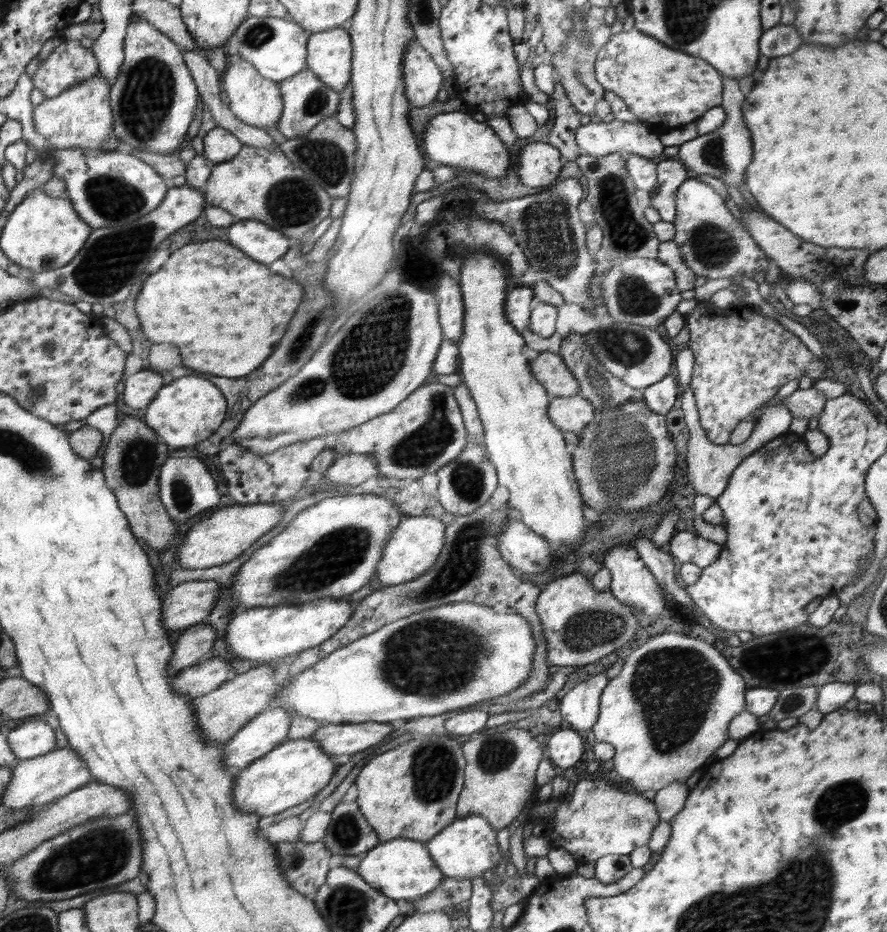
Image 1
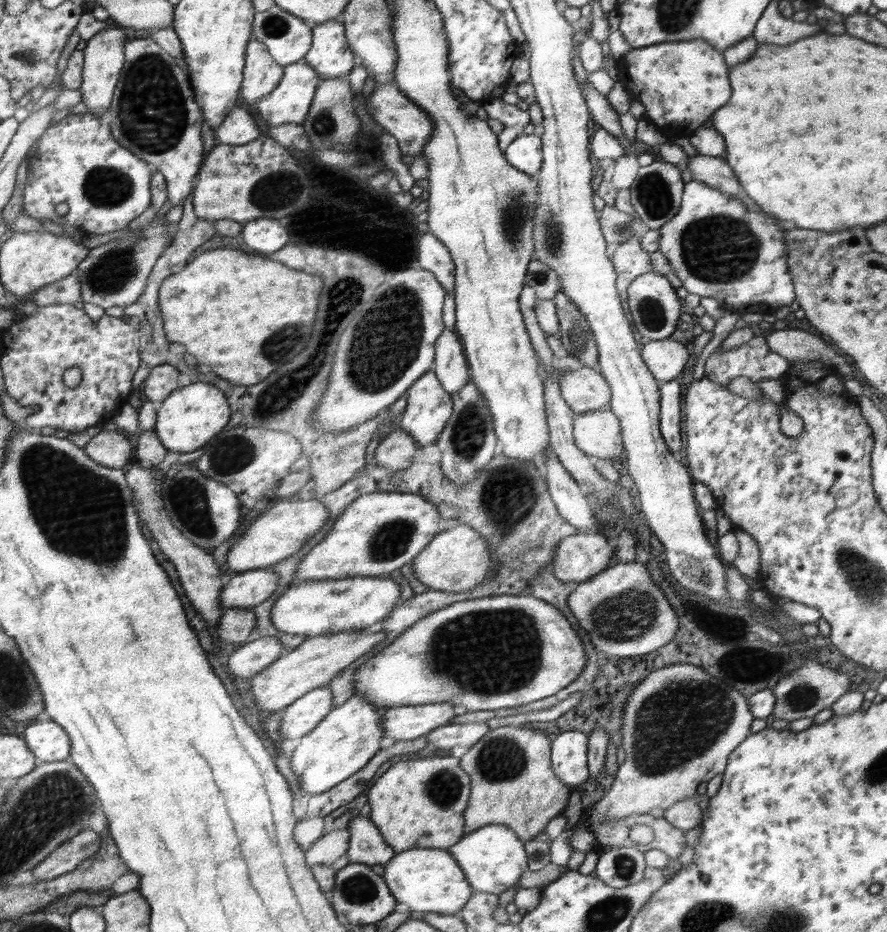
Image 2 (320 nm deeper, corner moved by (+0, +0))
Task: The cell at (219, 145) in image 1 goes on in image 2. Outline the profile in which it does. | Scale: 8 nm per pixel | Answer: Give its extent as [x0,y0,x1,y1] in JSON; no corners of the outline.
[215,104,260,146]

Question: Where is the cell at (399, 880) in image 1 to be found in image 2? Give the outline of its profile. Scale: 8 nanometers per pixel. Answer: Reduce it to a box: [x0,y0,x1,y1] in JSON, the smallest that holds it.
[384,848,473,914]

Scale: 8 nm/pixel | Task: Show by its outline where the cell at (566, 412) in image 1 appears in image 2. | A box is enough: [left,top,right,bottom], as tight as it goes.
[573,411,624,459]

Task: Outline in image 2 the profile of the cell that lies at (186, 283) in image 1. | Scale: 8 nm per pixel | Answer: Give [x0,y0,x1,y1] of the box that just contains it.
[158,248,322,386]

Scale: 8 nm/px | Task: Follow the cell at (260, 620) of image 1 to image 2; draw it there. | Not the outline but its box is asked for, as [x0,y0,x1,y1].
[271,576,400,637]

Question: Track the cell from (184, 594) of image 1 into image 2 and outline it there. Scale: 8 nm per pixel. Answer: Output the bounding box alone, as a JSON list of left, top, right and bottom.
[221,568,279,608]

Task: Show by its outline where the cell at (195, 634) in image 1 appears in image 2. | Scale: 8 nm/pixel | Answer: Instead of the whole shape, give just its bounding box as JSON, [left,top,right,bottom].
[216,608,255,644]

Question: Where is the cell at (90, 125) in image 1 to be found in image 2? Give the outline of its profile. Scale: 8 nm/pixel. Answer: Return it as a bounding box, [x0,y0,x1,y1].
[81,24,126,119]

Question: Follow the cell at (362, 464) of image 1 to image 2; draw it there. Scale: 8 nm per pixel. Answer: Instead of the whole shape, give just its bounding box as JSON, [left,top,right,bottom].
[375,429,420,470]

